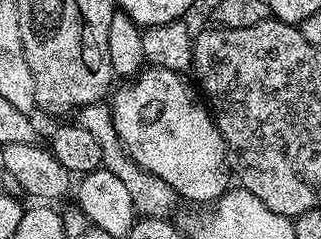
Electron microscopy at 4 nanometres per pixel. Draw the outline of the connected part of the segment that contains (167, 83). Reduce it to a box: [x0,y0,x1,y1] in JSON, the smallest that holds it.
[108,66,232,204]

